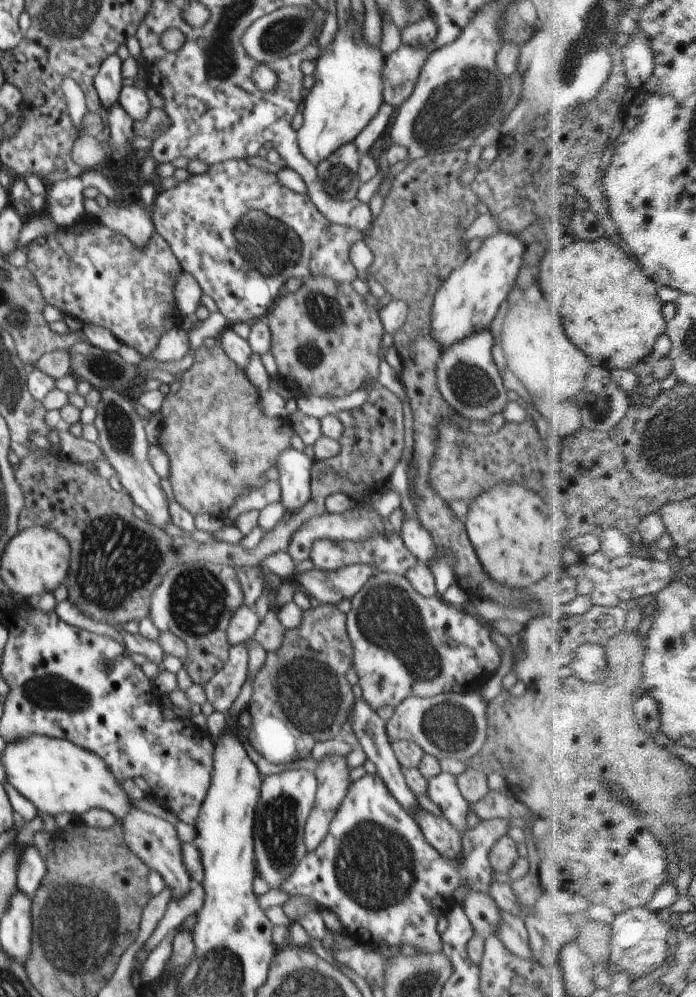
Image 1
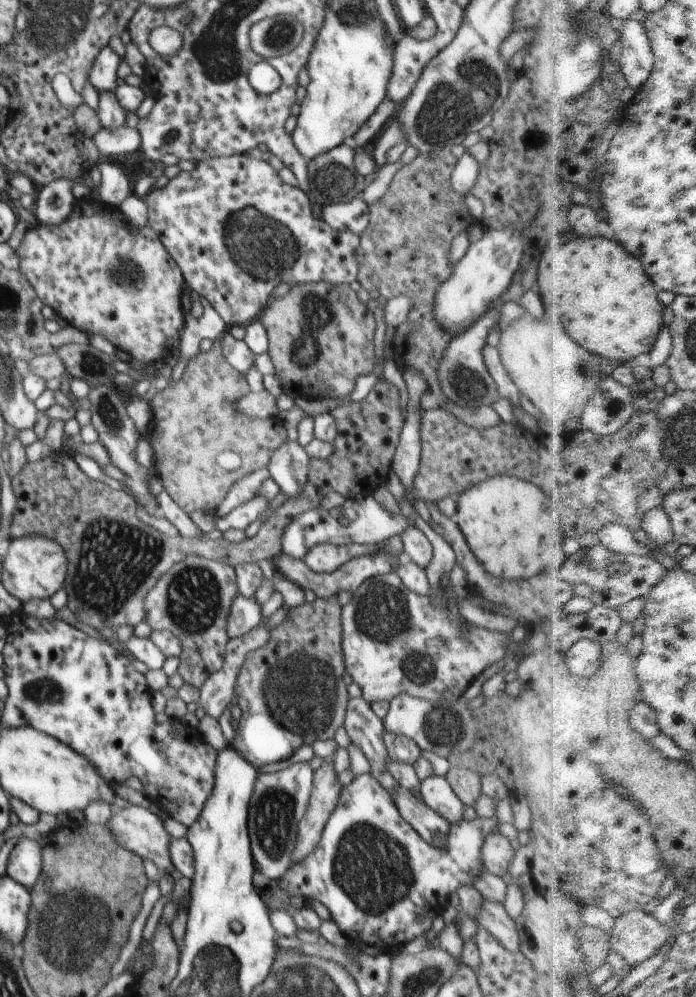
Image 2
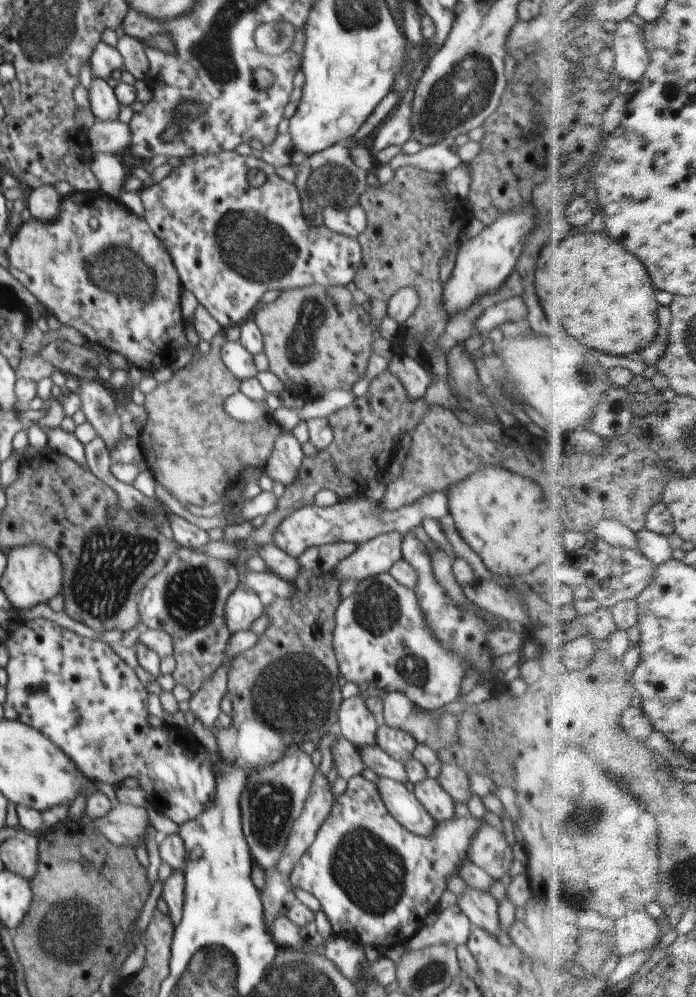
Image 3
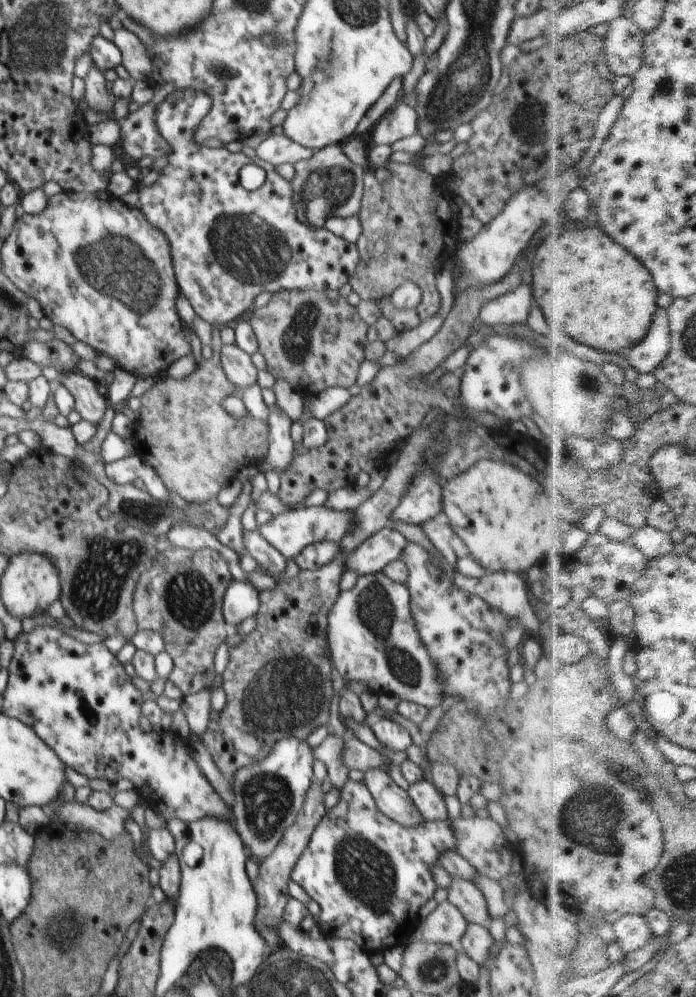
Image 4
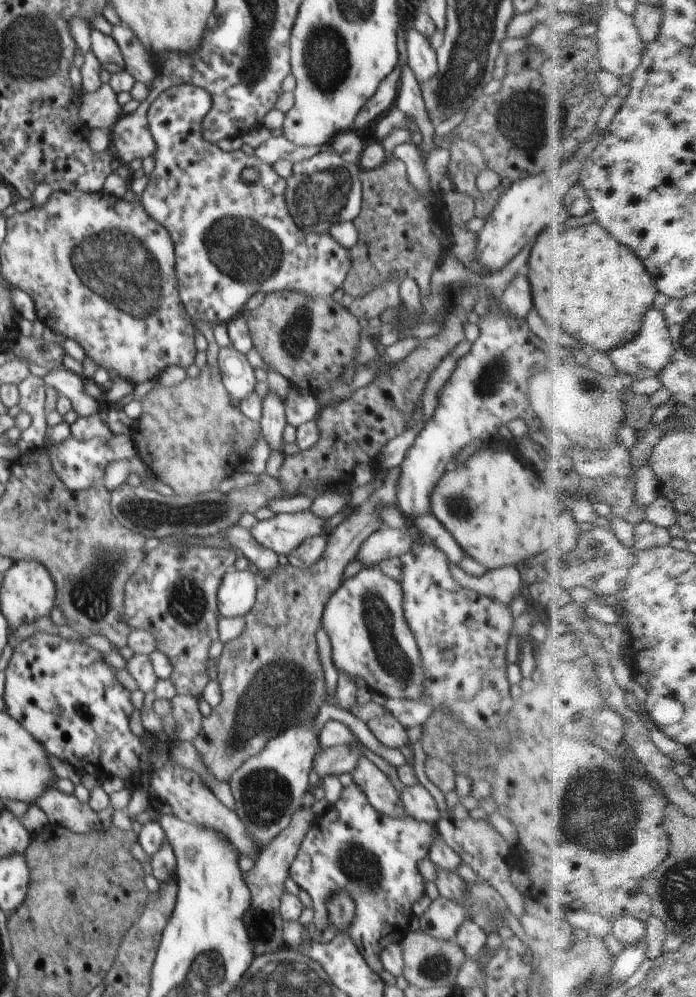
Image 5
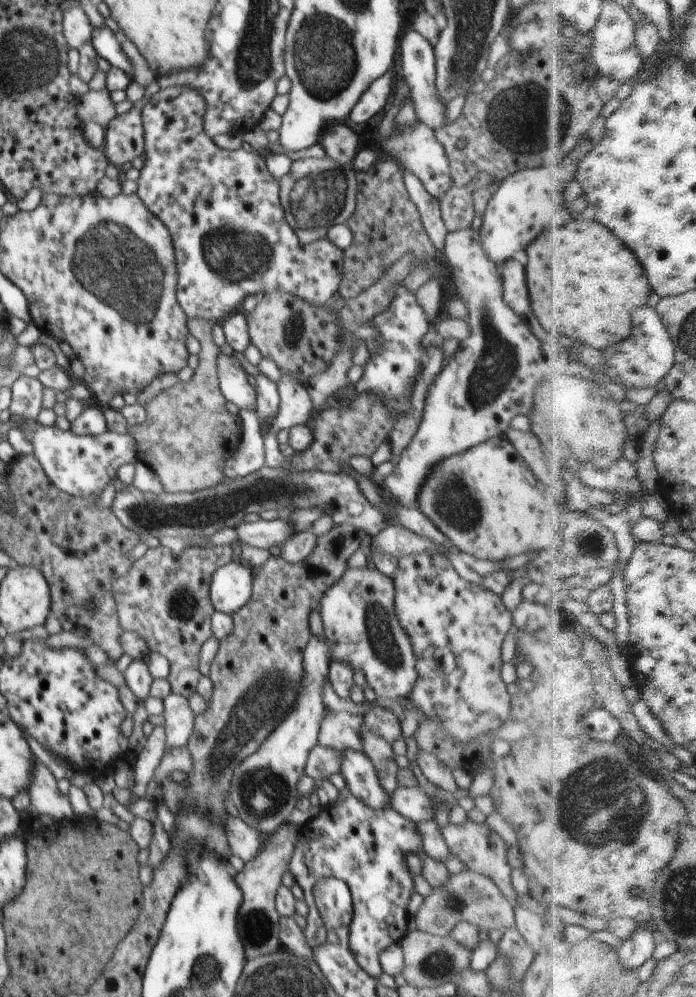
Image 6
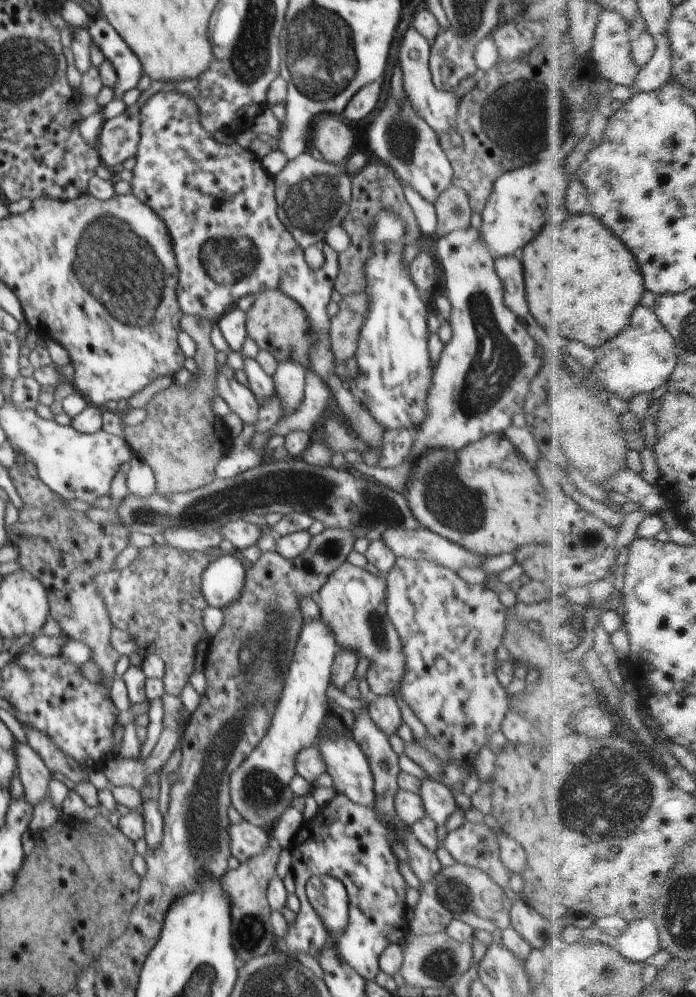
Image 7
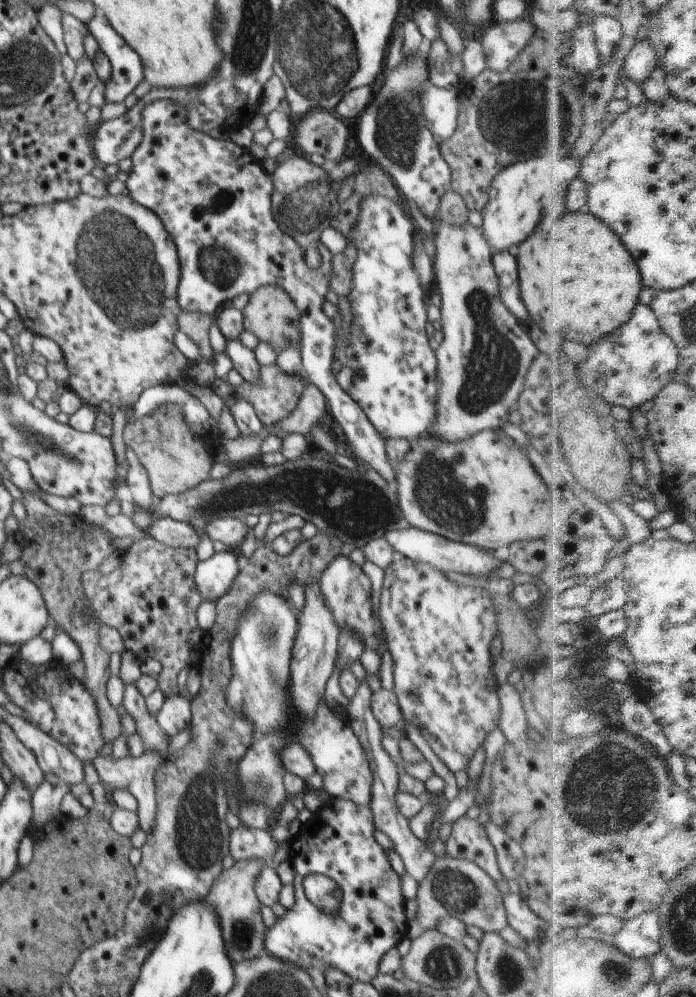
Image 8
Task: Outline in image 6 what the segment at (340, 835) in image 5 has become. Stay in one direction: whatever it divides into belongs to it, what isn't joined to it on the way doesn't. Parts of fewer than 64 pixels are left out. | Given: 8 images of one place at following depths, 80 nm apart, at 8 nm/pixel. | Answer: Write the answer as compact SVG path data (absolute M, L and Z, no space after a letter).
M348 787L340 791L336 802L323 807L316 817L308 819L299 830L293 857L289 862L289 871L293 874L295 882L302 888L309 908L307 926L303 929L310 948L321 945L327 939L327 930L321 914L313 898L314 880L341 879L351 890L353 898L353 919L349 926L349 949L354 953L358 964L370 976L382 980L384 976L379 954L391 944L399 943L405 934L412 928L412 917L407 906L410 897L414 894L414 882L407 865L407 855L424 852L422 835L419 833L417 823L402 816L394 809L373 809L356 798Z

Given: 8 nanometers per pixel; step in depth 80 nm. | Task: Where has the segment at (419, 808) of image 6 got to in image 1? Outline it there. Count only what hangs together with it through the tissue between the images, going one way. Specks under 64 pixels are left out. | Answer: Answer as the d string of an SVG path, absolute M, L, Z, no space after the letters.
M441 773L430 778L426 795L440 808L442 816L458 830L458 833L464 834L466 832L466 818L470 805L460 794L454 775Z

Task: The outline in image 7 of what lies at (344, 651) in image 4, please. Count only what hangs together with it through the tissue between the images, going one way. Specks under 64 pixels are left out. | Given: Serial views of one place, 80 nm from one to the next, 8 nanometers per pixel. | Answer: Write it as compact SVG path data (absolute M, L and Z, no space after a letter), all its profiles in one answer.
M344 562L338 566L326 580L315 600L320 608L320 617L328 628L332 628L339 648L350 648L358 657L370 660L367 684L374 696L392 695L400 689L400 680L404 676L406 656L398 632L386 614L386 582L379 574L370 574L364 568Z

